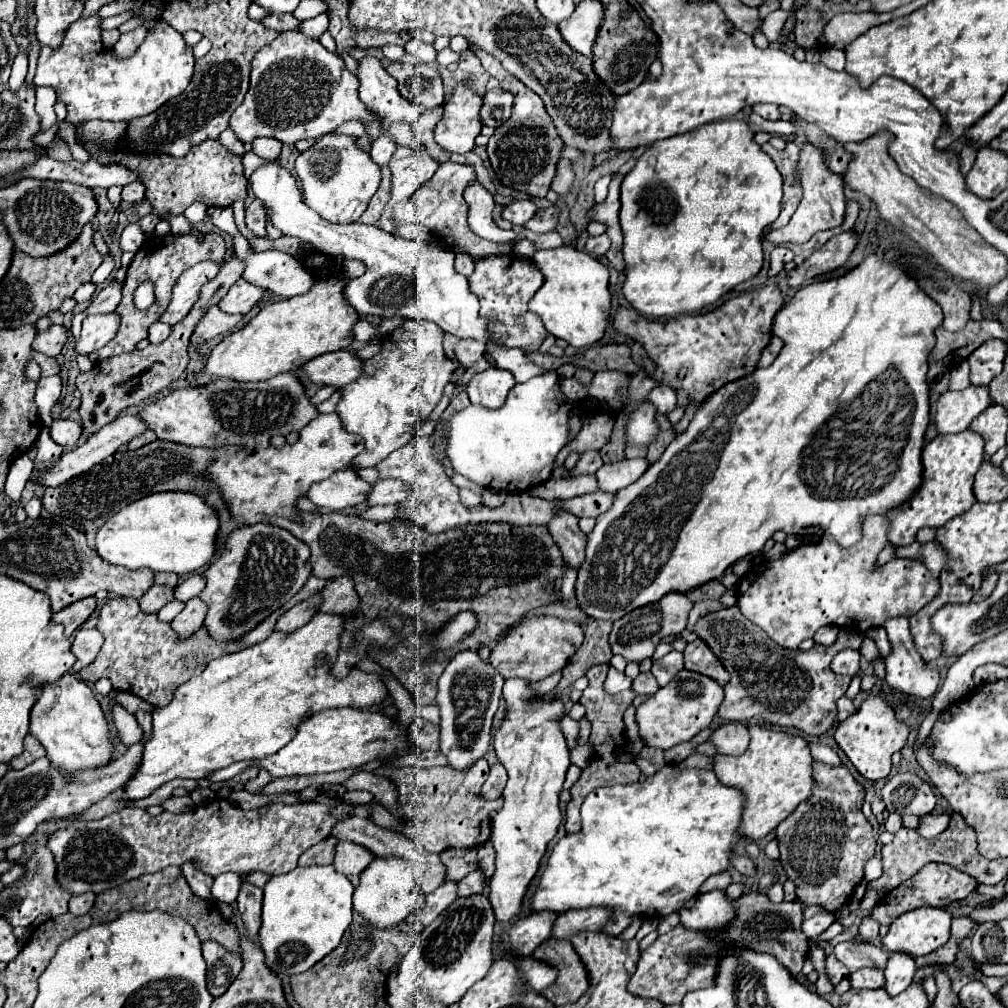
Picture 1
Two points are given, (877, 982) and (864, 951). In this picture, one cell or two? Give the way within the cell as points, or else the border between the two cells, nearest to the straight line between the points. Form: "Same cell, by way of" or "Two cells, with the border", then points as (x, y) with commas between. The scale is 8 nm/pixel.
Two cells, with the border (850, 973), (856, 972), (857, 970), (866, 967), (876, 967), (876, 969), (884, 969)

